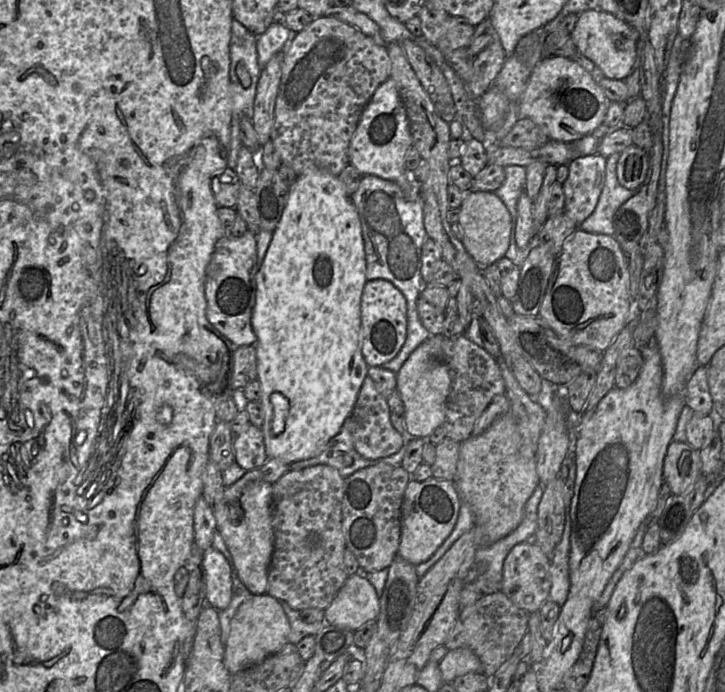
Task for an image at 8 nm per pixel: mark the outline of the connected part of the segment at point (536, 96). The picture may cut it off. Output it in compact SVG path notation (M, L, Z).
M548 56L539 61L529 76L520 98L519 117L533 120L549 139L572 143L604 122L609 102L597 81L578 63L566 57Z

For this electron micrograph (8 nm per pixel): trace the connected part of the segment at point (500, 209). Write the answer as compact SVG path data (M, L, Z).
M470 190L465 193L458 222L462 229L461 243L479 266L489 266L504 257L509 247L511 216L495 192Z

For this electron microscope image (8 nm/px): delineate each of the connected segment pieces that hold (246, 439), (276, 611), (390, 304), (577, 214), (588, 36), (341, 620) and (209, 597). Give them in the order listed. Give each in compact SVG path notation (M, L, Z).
M252 424L246 431L234 436L233 449L236 463L246 471L259 469L268 459L263 433L260 428Z
M267 593L251 595L238 607L230 621L230 633L225 643L223 663L230 674L260 663L279 652L288 642L290 625L281 602Z
M366 281L360 299L361 351L369 367L380 367L392 360L406 340L407 304L401 291L390 281Z
M590 154L568 163L569 174L562 184L564 213L579 225L595 210L605 182L607 157Z
M587 10L578 15L570 35L579 53L590 59L609 79L624 79L630 72L637 52L636 34L622 19L601 10Z
M357 573L348 576L324 610L324 620L327 624L356 631L366 622L376 621L379 610L379 597L375 588Z
M214 547L202 554L202 574L206 604L218 611L224 610L232 596L231 571L226 558Z

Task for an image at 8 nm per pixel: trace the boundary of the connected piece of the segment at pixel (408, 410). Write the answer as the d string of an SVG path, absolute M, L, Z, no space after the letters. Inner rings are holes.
M442 334L430 335L406 359L396 373L396 390L404 404L405 428L415 438L427 439L445 420L445 401L451 379L447 365L441 359Z

